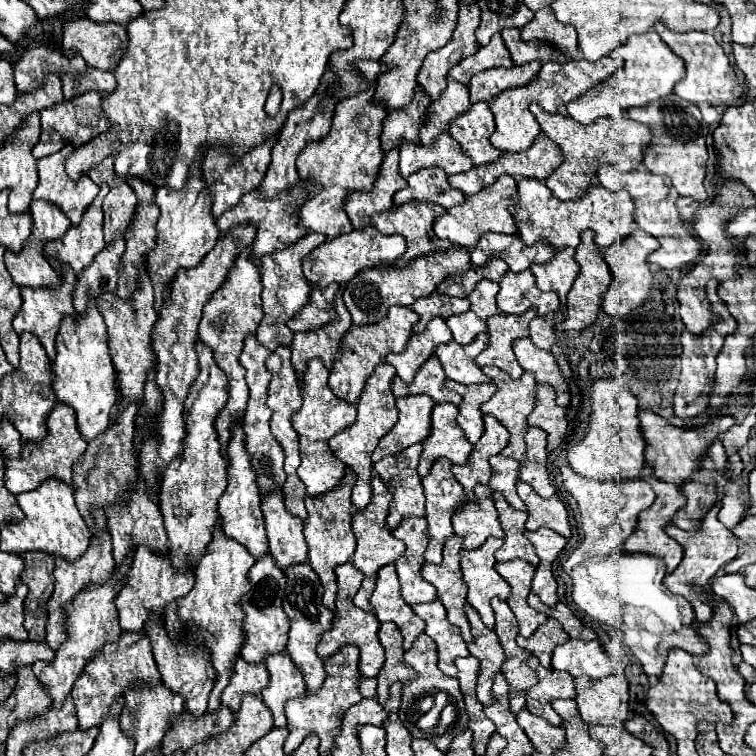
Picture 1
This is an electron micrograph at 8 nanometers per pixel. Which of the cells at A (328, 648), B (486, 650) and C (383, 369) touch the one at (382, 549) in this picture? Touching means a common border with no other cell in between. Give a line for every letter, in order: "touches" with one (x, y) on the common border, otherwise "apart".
A: touches (358, 588)
B: apart
C: touches (371, 493)

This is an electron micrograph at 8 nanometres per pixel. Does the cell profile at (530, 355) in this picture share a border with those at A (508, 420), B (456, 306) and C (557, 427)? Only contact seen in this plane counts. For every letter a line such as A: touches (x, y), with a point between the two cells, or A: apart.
A: touches (531, 373)
B: apart
C: touches (554, 392)

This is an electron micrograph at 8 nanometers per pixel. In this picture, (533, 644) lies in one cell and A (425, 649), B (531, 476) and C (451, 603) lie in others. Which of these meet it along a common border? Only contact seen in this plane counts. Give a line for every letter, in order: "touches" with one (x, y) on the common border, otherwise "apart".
A: apart
B: apart
C: apart

